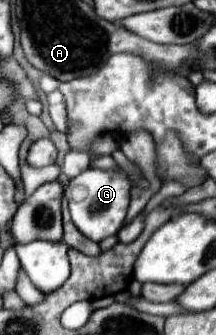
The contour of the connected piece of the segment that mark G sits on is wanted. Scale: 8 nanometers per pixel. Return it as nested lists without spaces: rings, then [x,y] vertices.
[[[88,168],[88,170],[80,172],[76,178],[72,178],[70,184],[66,186],[64,194],[68,198],[70,216],[72,216],[72,222],[76,224],[76,228],[84,236],[92,238],[94,242],[100,242],[102,238],[118,234],[118,230],[122,228],[122,222],[126,218],[126,212],[128,212],[132,186],[134,184],[130,180],[130,174],[122,168],[118,168],[118,170]]]

